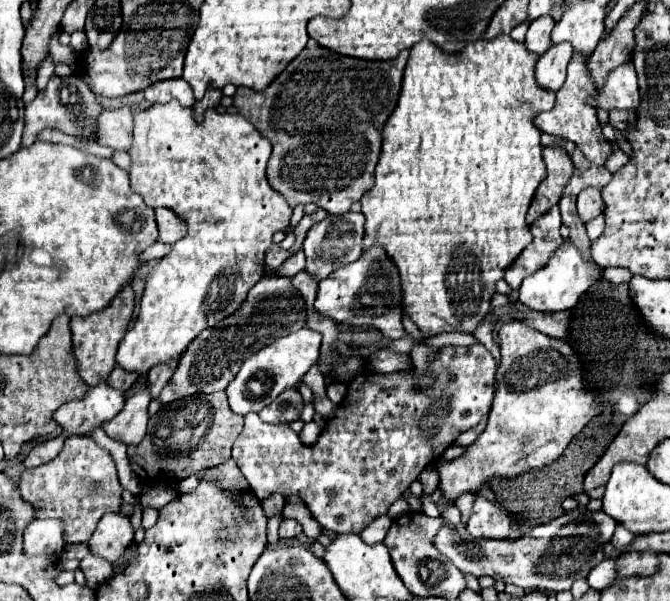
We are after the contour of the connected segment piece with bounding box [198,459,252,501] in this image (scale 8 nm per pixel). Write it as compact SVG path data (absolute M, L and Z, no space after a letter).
M228 459L226 463L222 463L222 465L214 467L214 469L206 469L198 479L214 483L218 489L222 489L226 493L232 493L234 499L238 499L238 501L242 501L244 493L252 491L248 481L240 473L238 465L234 463L234 459Z

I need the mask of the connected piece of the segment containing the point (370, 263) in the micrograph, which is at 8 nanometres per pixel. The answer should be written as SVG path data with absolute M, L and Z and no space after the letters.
M372 245L364 255L360 255L358 261L336 269L330 277L320 281L314 309L344 327L380 329L386 339L400 339L406 333L402 327L398 269L380 245Z

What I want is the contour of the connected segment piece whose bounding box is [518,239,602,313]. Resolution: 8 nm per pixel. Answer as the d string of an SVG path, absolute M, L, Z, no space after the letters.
M570 239L564 241L562 249L552 257L552 261L534 273L532 277L526 277L520 287L520 303L526 305L532 311L538 313L556 313L556 311L566 311L576 305L576 301L588 291L588 287L602 277L602 269L598 265L588 265L582 257L582 253L572 245Z

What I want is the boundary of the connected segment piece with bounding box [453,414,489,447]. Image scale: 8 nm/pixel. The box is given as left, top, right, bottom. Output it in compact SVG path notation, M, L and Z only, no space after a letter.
M489 414L483 417L481 422L474 428L462 433L458 439L454 442L453 446L463 446L466 447L472 444L478 436L484 431L487 425Z

